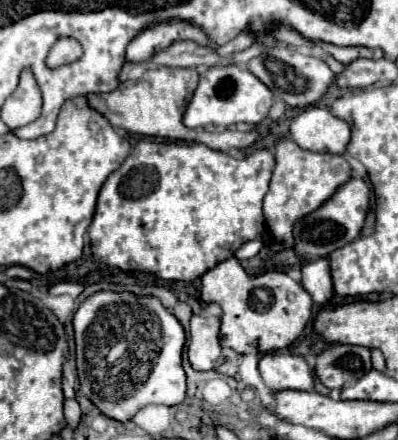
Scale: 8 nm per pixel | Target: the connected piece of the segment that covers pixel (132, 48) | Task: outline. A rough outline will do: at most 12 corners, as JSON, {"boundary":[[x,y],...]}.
{"boundary":[[153,24],[129,46],[127,62],[147,62],[173,42],[209,40],[191,24]]}

